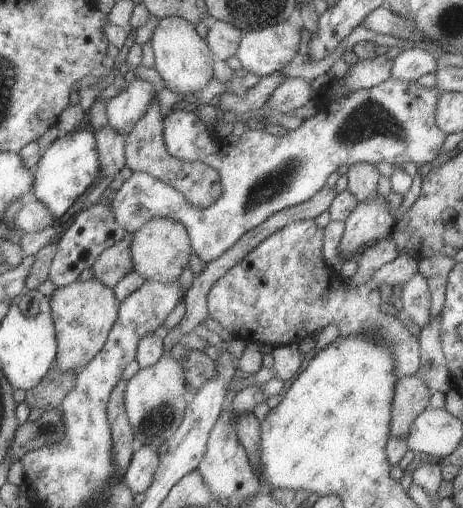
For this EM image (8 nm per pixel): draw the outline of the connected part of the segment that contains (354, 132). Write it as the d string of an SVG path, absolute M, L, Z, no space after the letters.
M346 70L344 76L340 79L332 79L331 83L327 86L327 88L321 88L321 92L317 94L319 107L317 113L314 116L308 118L308 120L304 120L296 130L286 131L284 136L273 136L266 132L266 130L251 130L246 129L238 138L238 142L232 146L232 144L227 143L223 138L218 137L215 133L208 132L208 128L206 128L206 124L202 120L200 120L199 115L194 113L194 109L190 110L187 107L176 107L167 113L162 120L162 134L163 141L167 151L178 160L184 162L201 162L206 166L210 166L216 170L217 175L220 180L220 196L210 204L210 206L206 206L205 208L200 208L200 206L192 206L192 204L188 204L188 200L184 198L184 196L180 195L179 192L172 188L172 186L168 184L164 184L161 180L154 178L146 173L141 172L133 172L128 179L124 180L121 184L120 188L115 192L114 197L112 198L110 209L112 211L112 216L114 220L124 228L126 233L132 234L136 232L140 226L144 226L145 222L148 222L150 218L167 218L168 220L173 220L174 222L179 222L184 228L187 230L188 238L190 240L191 248L196 253L196 256L200 259L202 264L208 264L208 262L212 262L214 258L218 258L220 254L222 254L225 250L228 250L234 241L238 240L240 236L242 236L248 230L254 228L260 222L264 222L266 218L272 216L275 212L284 210L285 208L290 208L291 206L300 204L305 200L308 200L313 194L316 194L320 188L322 188L325 184L324 181L326 177L331 172L334 172L339 165L344 164L344 166L350 166L351 164L356 164L357 162L367 162L368 164L379 164L380 162L388 162L393 167L400 167L404 162L412 162L416 164L416 166L423 166L424 164L430 162L434 162L434 158L440 152L442 152L441 147L444 142L444 138L446 138L446 134L436 126L434 112L436 112L436 102L438 102L438 98L440 98L440 91L435 88L426 88L424 86L420 86L416 80L396 80L396 78L388 78L379 84L375 84L372 88L360 88L358 90L354 90L354 92L350 92L350 94L346 94L346 96L340 96L340 98L336 99L336 90L338 90L338 84L344 80L348 76L348 70Z

